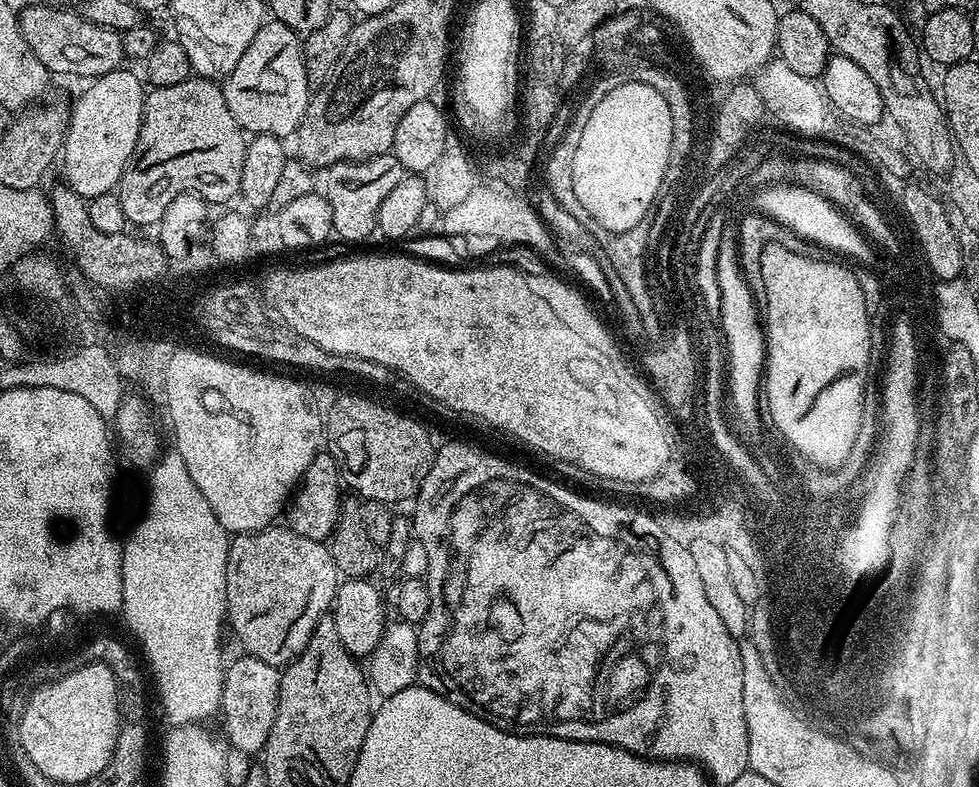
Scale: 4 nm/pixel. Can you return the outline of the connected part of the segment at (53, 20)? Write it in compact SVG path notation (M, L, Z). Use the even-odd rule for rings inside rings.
M32 4L29 8L19 9L18 19L28 48L36 55L38 62L48 68L49 73L95 78L104 76L107 72L117 71L123 65L120 63L125 63L121 33L87 21L76 10L67 12L64 8Z

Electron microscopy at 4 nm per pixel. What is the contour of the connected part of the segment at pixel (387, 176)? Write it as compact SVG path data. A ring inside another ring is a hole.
M394 155L375 156L369 160L349 160L343 164L331 164L323 173L322 195L328 200L333 214L332 231L336 236L356 244L376 232L378 210L390 195L390 190L398 186L405 176L402 162Z

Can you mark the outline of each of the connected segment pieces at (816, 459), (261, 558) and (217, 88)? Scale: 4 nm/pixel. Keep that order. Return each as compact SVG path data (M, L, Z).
M774 246L768 247L766 258L766 279L768 280L768 314L762 318L766 325L766 375L762 380L762 388L766 393L766 412L772 415L776 428L805 456L807 463L812 466L835 466L845 460L842 454L848 452L852 444L852 431L858 419L858 381L862 378L864 369L864 342L866 330L864 328L864 304L860 300L860 288L856 288L857 273L843 268L843 263L834 266L817 265L794 258L791 254L782 254Z
M269 526L260 532L237 533L227 552L226 598L229 629L233 630L247 655L282 668L296 660L313 636L314 628L327 615L336 596L340 575L331 549L323 542L305 538L292 528Z
M189 78L186 82L178 82L178 86L162 86L161 88L152 88L144 97L144 113L142 114L142 122L140 123L140 133L138 134L138 142L136 149L132 155L132 163L129 164L127 170L122 174L118 185L118 195L122 202L122 214L125 221L129 225L132 224L155 224L159 225L164 219L167 207L170 206L174 198L179 195L195 193L200 196L209 205L220 204L223 200L228 200L231 196L235 197L240 191L240 183L242 182L242 166L246 162L246 150L248 149L248 140L243 128L238 126L238 122L234 122L234 114L230 114L230 106L226 106L226 98L224 97L223 87L215 79Z

